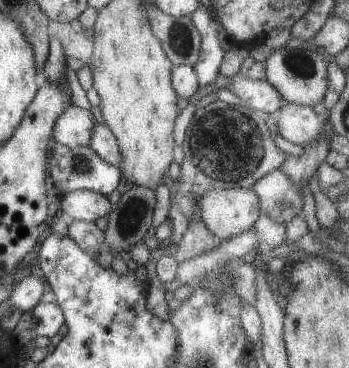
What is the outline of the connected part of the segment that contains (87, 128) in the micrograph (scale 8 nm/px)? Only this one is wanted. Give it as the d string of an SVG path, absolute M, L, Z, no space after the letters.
M72 104L56 119L52 141L70 148L88 146L95 122L90 110Z

